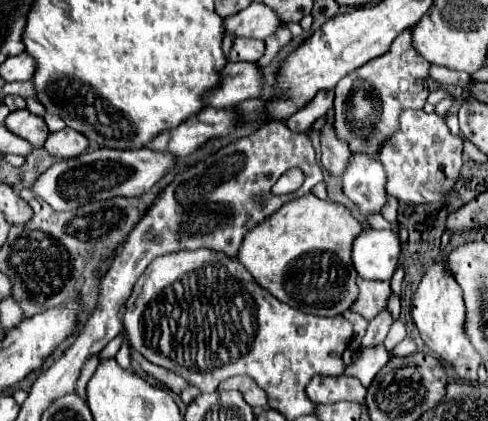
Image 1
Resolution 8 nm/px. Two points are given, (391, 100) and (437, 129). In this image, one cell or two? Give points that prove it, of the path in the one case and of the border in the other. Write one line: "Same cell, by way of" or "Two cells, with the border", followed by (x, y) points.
Two cells, with the border (378, 159), (377, 152), (379, 151), (380, 143), (383, 143), (384, 139), (388, 138), (388, 135), (396, 132), (400, 111), (422, 108)

